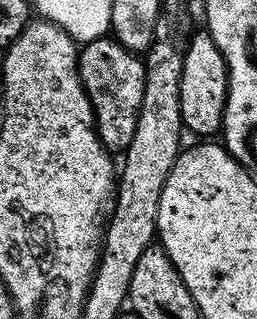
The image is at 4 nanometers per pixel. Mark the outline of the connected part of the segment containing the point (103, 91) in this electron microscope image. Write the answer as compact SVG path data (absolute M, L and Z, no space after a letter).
M112 36L84 42L77 54L77 74L93 108L93 124L110 154L120 154L131 143L143 107L145 63L138 54L127 51Z

